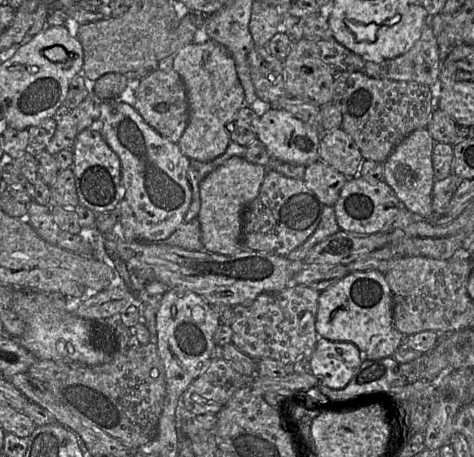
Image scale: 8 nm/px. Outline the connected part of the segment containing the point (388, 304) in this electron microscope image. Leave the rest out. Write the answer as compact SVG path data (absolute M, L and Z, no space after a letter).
M354 271L320 292L315 328L318 336L351 342L366 351L374 336L389 332L393 325L393 295L384 273Z

